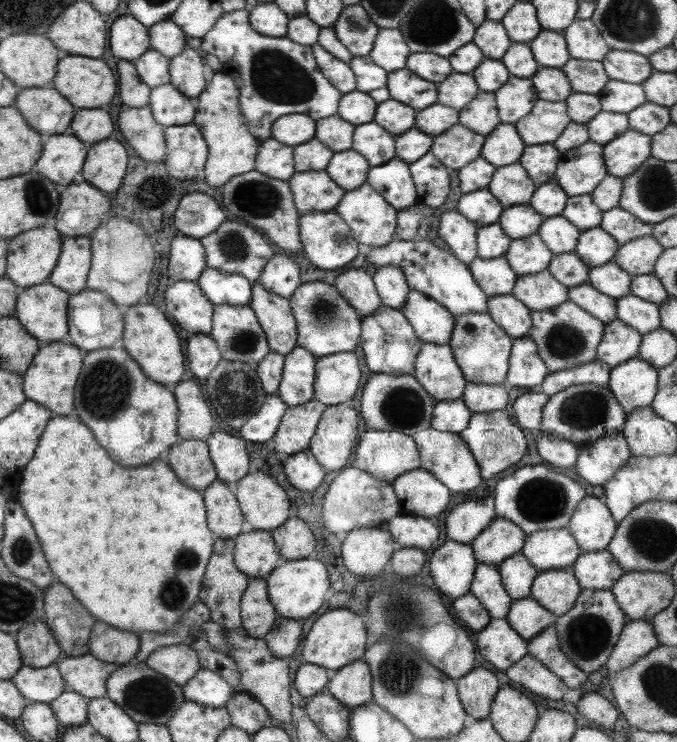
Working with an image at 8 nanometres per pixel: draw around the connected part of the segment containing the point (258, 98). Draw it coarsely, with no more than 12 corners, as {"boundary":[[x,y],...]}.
{"boundary":[[245,9],[201,38],[263,142],[286,114],[334,115],[342,95],[310,46],[255,32]]}

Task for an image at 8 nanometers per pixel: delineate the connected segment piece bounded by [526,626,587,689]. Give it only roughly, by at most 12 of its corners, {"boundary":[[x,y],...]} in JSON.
{"boundary":[[554,626],[527,642],[537,659],[567,688],[585,682],[585,673],[559,649]]}

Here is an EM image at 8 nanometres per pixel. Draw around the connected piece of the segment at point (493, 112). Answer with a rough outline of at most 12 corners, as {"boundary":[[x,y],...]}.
{"boundary":[[479,91],[458,123],[481,136],[500,123],[493,93]]}

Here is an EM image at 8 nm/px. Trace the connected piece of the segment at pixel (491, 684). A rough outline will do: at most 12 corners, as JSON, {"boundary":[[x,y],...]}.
{"boundary":[[475,667],[454,682],[465,714],[488,717],[501,686]]}

